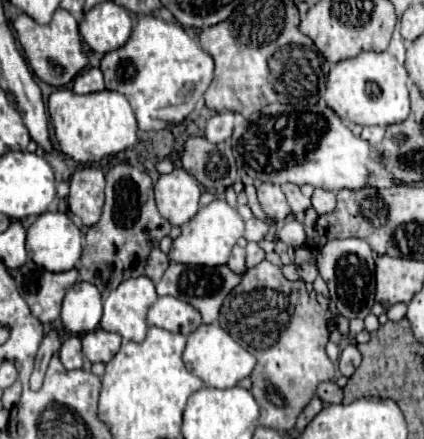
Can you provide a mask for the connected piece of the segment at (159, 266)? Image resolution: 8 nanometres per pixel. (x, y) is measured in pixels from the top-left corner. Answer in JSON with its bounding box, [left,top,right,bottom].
[145,248,169,282]

